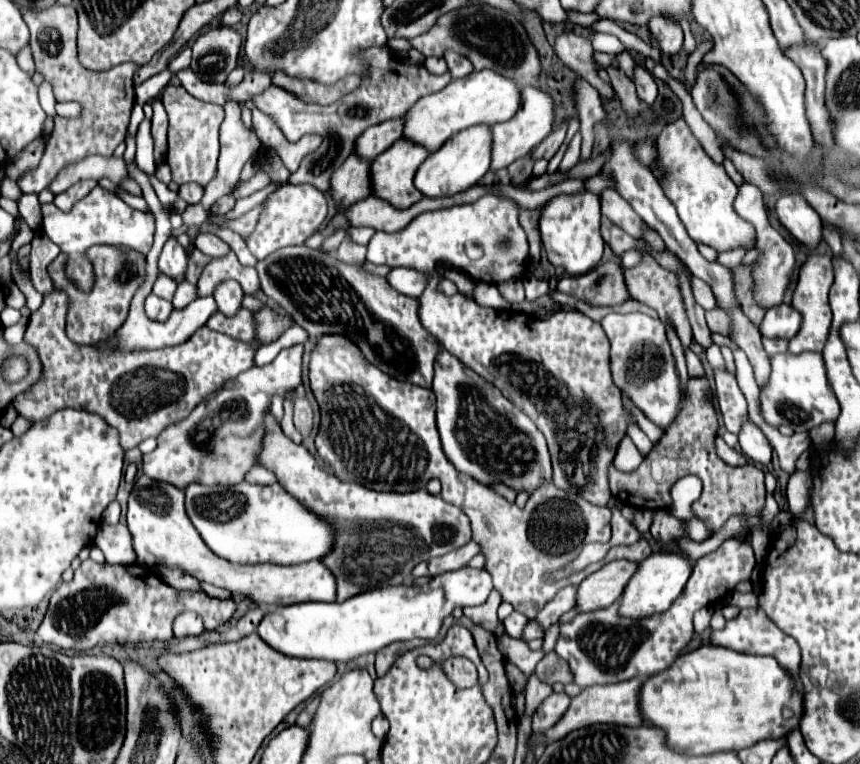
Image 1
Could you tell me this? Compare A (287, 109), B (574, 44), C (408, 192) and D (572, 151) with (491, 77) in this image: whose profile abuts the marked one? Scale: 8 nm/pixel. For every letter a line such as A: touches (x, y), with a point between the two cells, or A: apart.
A: touches (425, 96)
B: apart
C: touches (417, 144)
D: apart

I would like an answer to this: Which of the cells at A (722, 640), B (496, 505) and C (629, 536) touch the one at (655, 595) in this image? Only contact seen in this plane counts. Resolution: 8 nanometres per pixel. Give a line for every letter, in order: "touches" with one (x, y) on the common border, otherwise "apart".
A: apart
B: touches (645, 558)
C: apart

